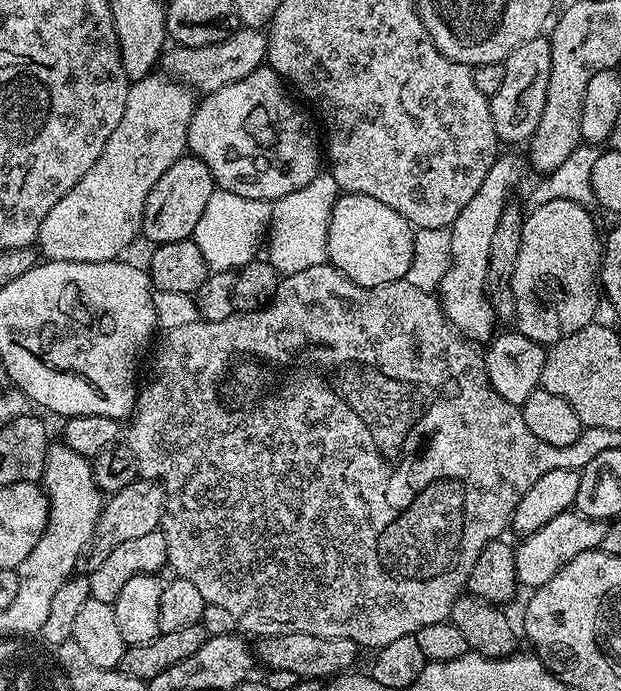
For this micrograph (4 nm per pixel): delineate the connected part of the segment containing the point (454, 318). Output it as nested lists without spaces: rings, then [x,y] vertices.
[[[501,155],[494,166],[490,166],[490,174],[486,174],[482,186],[478,186],[478,194],[462,206],[462,214],[458,214],[450,225],[452,265],[446,272],[446,278],[442,278],[438,299],[444,308],[444,317],[461,336],[472,342],[491,341],[498,328],[496,315],[486,294],[486,270],[498,218],[502,218],[502,210],[510,203],[511,196],[508,195],[519,186],[524,176],[526,164],[521,157],[520,160],[516,156]]]

